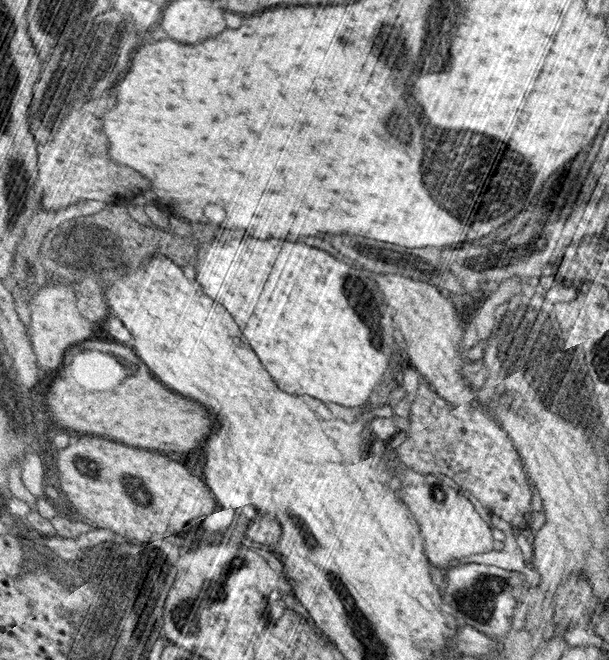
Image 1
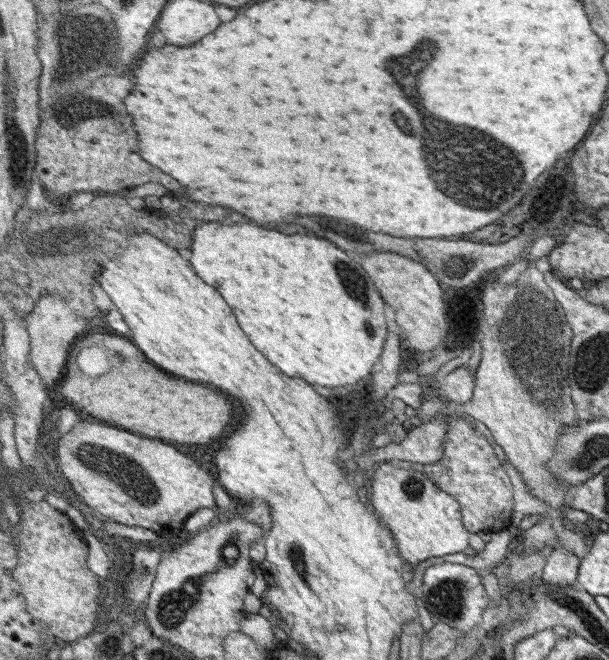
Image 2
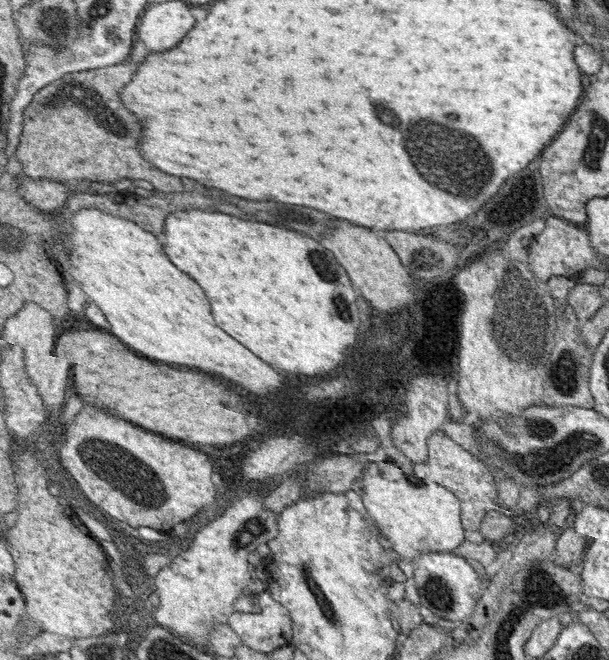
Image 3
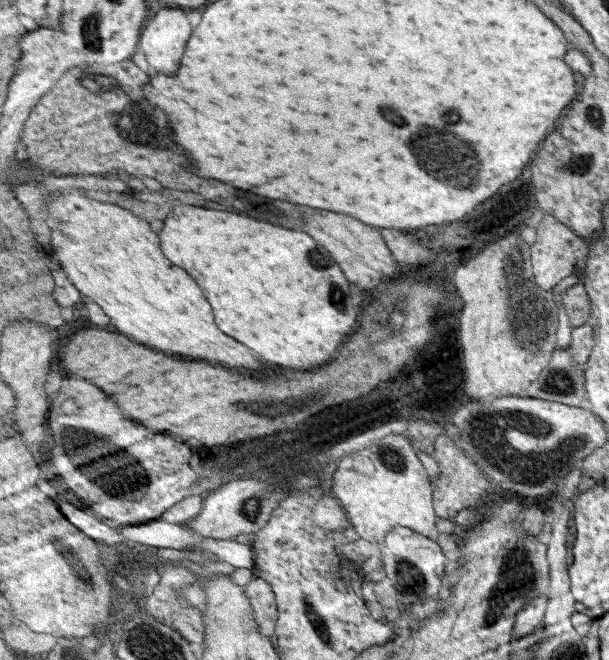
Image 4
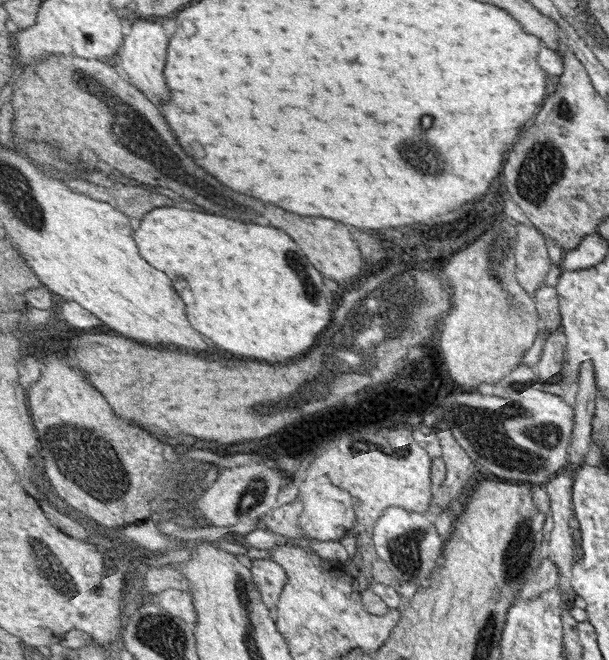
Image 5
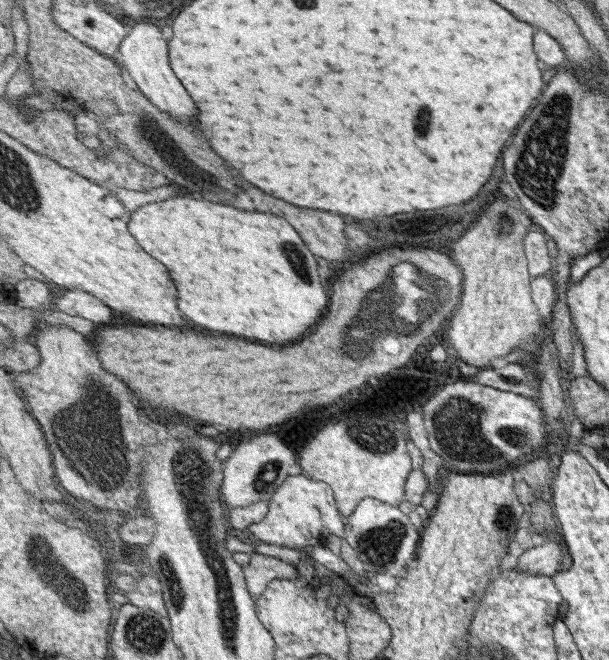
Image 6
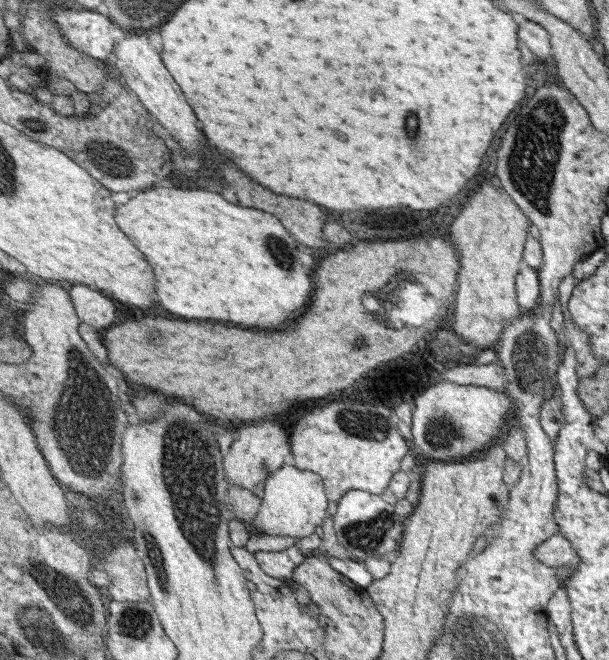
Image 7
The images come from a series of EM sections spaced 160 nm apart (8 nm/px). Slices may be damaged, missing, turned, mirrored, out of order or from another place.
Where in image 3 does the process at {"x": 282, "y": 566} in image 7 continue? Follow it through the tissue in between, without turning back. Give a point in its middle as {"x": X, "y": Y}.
{"x": 271, "y": 629}

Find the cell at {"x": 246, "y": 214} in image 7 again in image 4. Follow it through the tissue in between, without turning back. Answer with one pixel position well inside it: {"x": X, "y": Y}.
{"x": 280, "y": 293}

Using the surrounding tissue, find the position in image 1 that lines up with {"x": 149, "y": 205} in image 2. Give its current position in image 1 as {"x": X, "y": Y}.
{"x": 140, "y": 210}

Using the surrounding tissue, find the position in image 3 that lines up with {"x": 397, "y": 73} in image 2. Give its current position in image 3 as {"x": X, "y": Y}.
{"x": 386, "y": 70}

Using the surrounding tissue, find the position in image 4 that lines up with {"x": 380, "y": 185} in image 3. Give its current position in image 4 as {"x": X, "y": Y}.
{"x": 391, "y": 188}

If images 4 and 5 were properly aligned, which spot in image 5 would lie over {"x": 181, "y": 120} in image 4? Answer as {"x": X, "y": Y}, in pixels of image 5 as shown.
{"x": 170, "y": 125}

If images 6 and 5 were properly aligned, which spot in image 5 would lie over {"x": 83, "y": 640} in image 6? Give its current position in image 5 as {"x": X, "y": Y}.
{"x": 94, "y": 635}

